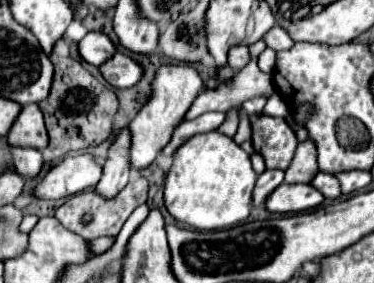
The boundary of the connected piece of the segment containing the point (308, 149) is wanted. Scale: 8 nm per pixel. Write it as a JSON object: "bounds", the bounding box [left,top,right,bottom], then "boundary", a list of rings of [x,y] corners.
{"bounds":[285,140,319,184],"boundary":[[[305,140],[297,146],[297,152],[285,170],[285,182],[297,184],[297,182],[311,182],[311,178],[319,172],[317,168],[317,148],[311,140]]]}

